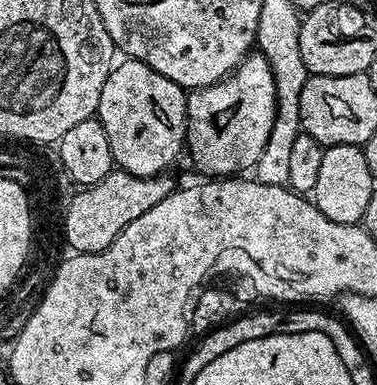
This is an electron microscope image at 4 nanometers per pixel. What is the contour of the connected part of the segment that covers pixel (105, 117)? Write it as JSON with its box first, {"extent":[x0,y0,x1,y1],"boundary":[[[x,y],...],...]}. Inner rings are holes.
{"extent":[97,58,187,176],"boundary":[[[127,58],[122,62],[124,64],[116,63],[114,67],[112,67],[109,78],[101,90],[101,102],[99,103],[97,119],[103,123],[103,129],[109,138],[112,161],[114,161],[122,171],[128,172],[130,176],[158,176],[168,171],[167,167],[174,162],[175,155],[177,155],[179,151],[184,151],[185,137],[187,135],[187,96],[185,95],[184,89],[173,83],[169,78],[165,78],[165,74],[161,74],[158,67],[134,58]]]}

